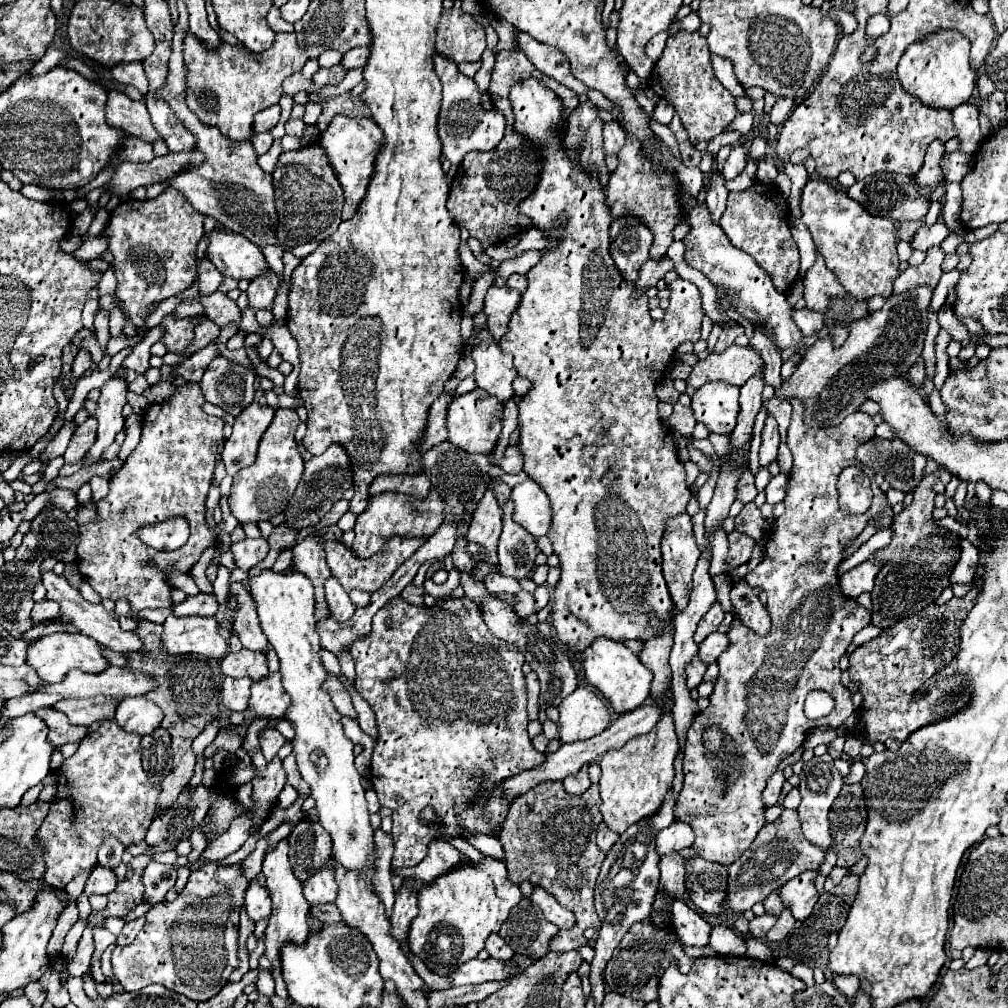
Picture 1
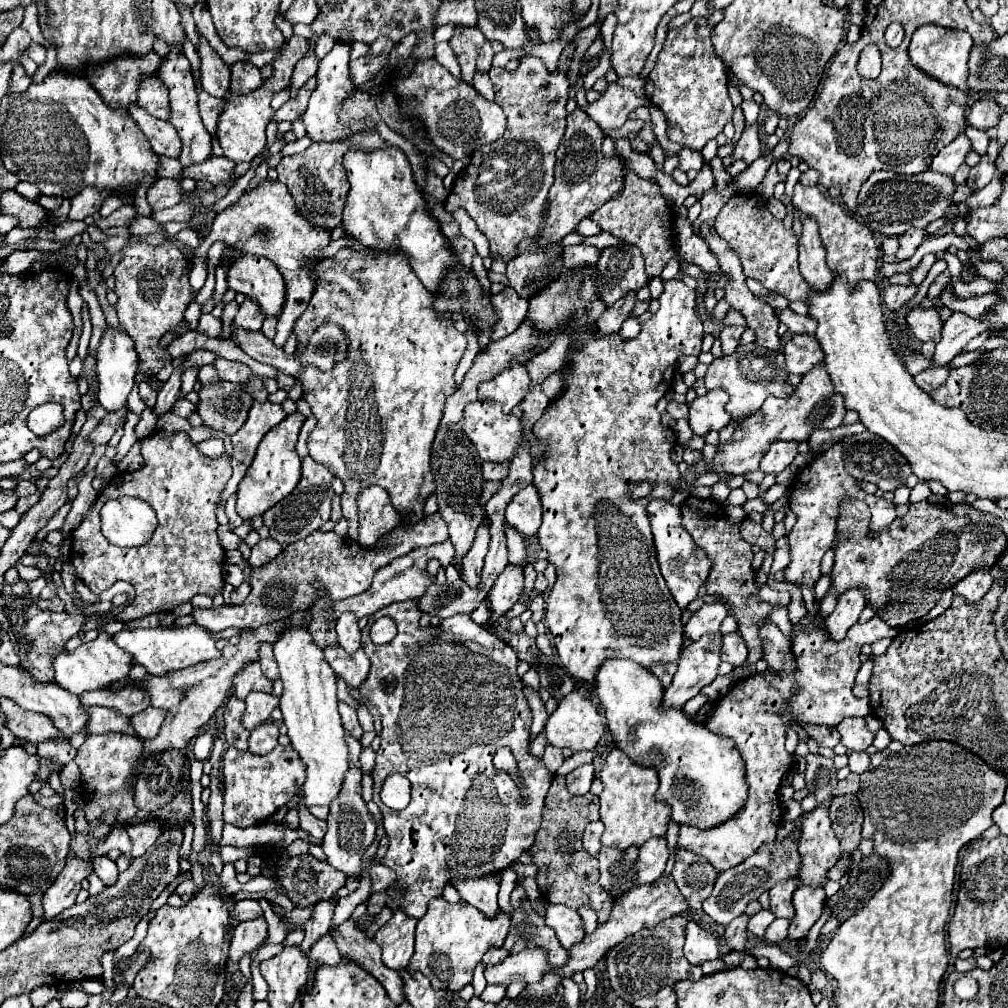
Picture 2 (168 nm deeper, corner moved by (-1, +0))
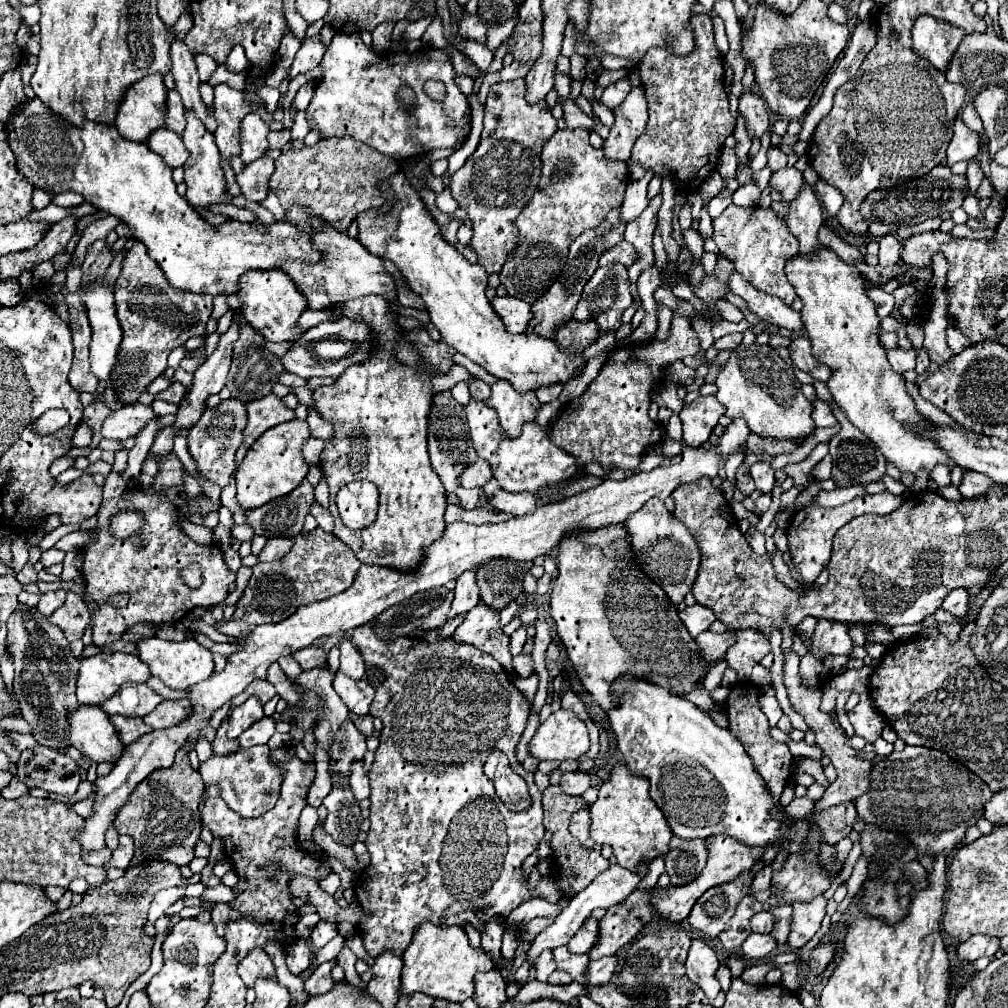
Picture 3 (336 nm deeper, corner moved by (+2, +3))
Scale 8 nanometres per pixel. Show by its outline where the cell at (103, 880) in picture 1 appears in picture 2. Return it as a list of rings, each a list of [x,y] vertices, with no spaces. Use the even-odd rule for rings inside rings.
[[[100,855],[92,861],[93,872],[104,881],[104,885],[112,885],[116,883],[118,879],[118,869],[116,869],[116,863],[111,859],[108,859],[106,855]]]

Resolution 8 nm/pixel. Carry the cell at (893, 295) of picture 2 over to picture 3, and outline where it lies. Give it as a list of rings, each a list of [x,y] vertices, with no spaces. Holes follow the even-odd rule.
[[[879,286],[869,288],[869,298],[873,300],[879,318],[885,318],[885,316],[891,314],[891,310],[893,310],[893,296],[887,294],[883,288],[879,288]]]

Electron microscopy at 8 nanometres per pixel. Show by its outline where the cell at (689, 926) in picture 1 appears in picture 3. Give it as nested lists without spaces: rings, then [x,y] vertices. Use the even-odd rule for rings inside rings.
[[[693,940],[685,966],[689,980],[701,986],[701,990],[709,1000],[713,1000],[721,992],[721,986],[715,978],[715,972],[719,968],[717,956],[703,940]]]

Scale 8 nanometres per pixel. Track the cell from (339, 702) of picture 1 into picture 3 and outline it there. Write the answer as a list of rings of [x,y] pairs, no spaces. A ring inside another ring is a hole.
[[[345,720],[341,724],[339,732],[335,734],[333,744],[335,744],[335,748],[329,748],[329,756],[337,764],[331,766],[329,770],[341,772],[341,776],[345,776],[345,780],[349,780],[351,764],[361,762],[365,758],[365,752],[367,752],[365,736],[361,736],[361,732],[355,728],[355,724],[351,720]]]

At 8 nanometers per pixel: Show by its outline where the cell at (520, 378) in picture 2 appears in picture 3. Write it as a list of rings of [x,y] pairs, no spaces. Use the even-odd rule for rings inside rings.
[[[499,380],[491,386],[491,398],[485,404],[497,410],[499,424],[509,438],[521,436],[523,424],[535,422],[535,412],[541,408],[535,392],[517,394],[505,380]]]

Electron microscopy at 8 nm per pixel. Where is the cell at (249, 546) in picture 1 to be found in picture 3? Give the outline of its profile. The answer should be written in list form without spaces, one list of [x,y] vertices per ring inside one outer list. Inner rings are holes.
[[[271,538],[267,540],[263,552],[259,554],[259,562],[271,562],[271,560],[279,560],[281,556],[285,556],[285,552],[289,552],[293,546],[293,538]]]

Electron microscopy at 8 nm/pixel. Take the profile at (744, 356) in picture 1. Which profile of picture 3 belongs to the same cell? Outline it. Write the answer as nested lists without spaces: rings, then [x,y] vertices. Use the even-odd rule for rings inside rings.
[[[739,346],[733,350],[727,364],[721,368],[717,380],[717,400],[727,408],[725,416],[743,418],[749,430],[761,438],[775,442],[793,440],[803,444],[813,436],[815,422],[811,418],[813,404],[803,396],[793,370],[771,346]]]

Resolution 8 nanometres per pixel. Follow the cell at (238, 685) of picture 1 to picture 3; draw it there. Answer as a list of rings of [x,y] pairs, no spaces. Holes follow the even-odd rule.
[[[227,718],[219,726],[217,736],[215,736],[215,740],[213,740],[211,746],[213,746],[213,754],[217,754],[217,756],[229,756],[229,752],[237,752],[239,742],[227,738]]]

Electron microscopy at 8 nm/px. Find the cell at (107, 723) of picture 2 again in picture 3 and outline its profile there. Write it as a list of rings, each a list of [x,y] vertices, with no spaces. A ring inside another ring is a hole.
[[[111,716],[113,726],[119,732],[119,738],[123,740],[123,744],[131,744],[135,740],[139,740],[141,736],[149,734],[153,728],[149,728],[143,718],[129,718],[129,716]]]

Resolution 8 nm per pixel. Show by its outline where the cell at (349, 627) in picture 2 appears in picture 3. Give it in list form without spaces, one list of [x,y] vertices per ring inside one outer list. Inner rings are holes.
[[[341,642],[341,664],[339,664],[339,672],[343,672],[345,676],[353,678],[353,680],[361,680],[365,678],[365,662],[361,660],[361,654],[353,648],[351,642]]]

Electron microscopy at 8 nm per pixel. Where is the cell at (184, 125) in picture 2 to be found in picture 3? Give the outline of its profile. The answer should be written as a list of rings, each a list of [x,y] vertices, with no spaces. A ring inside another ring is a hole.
[[[187,110],[185,116],[187,116],[187,128],[183,132],[183,142],[185,142],[185,148],[191,154],[189,160],[187,160],[187,164],[183,166],[185,168],[185,184],[187,184],[185,198],[197,210],[209,210],[215,204],[229,204],[231,198],[229,198],[227,188],[225,188],[225,176],[223,176],[223,168],[221,168],[221,156],[219,156],[219,150],[215,146],[213,134],[209,134],[205,130],[205,126],[199,122],[199,118],[193,112]]]

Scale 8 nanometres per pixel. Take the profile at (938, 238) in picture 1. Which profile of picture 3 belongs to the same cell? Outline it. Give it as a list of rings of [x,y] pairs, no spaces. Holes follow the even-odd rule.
[[[883,236],[879,238],[879,266],[887,268],[887,266],[895,266],[901,258],[901,248],[903,248],[903,242],[897,238],[897,236]]]

